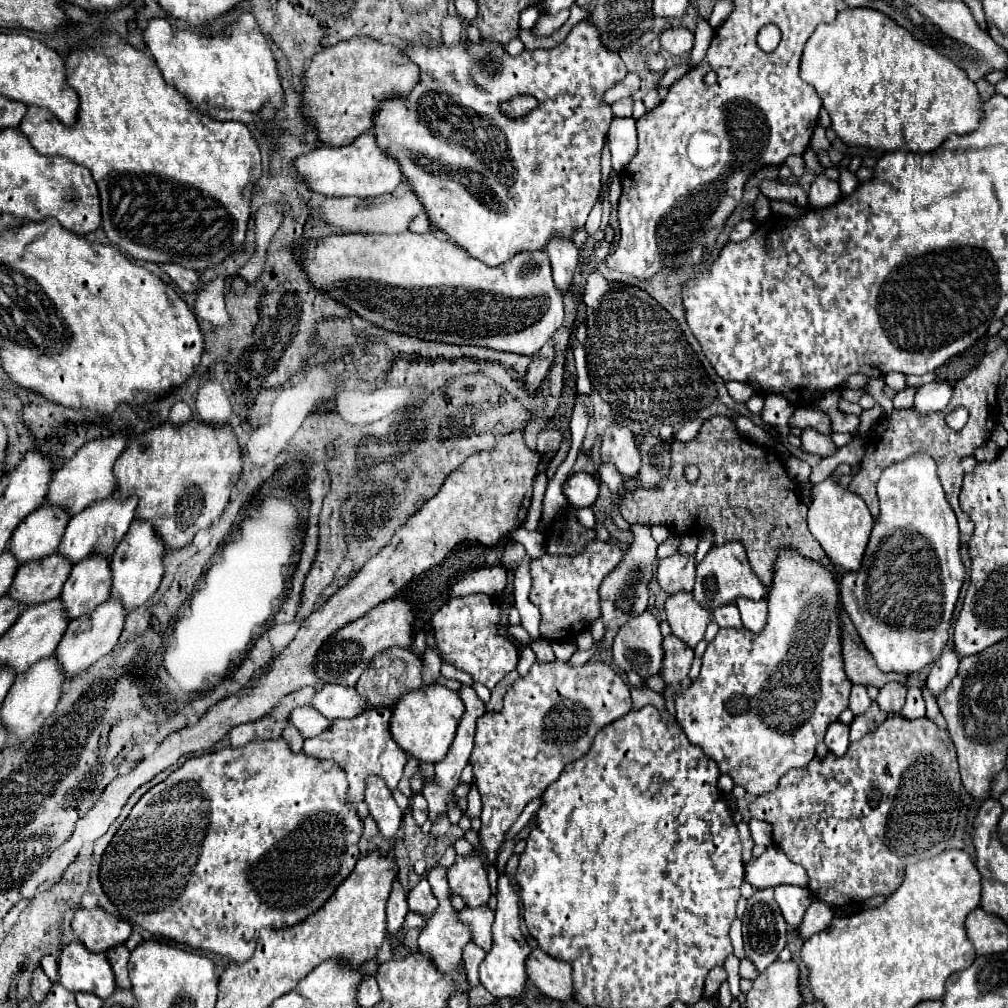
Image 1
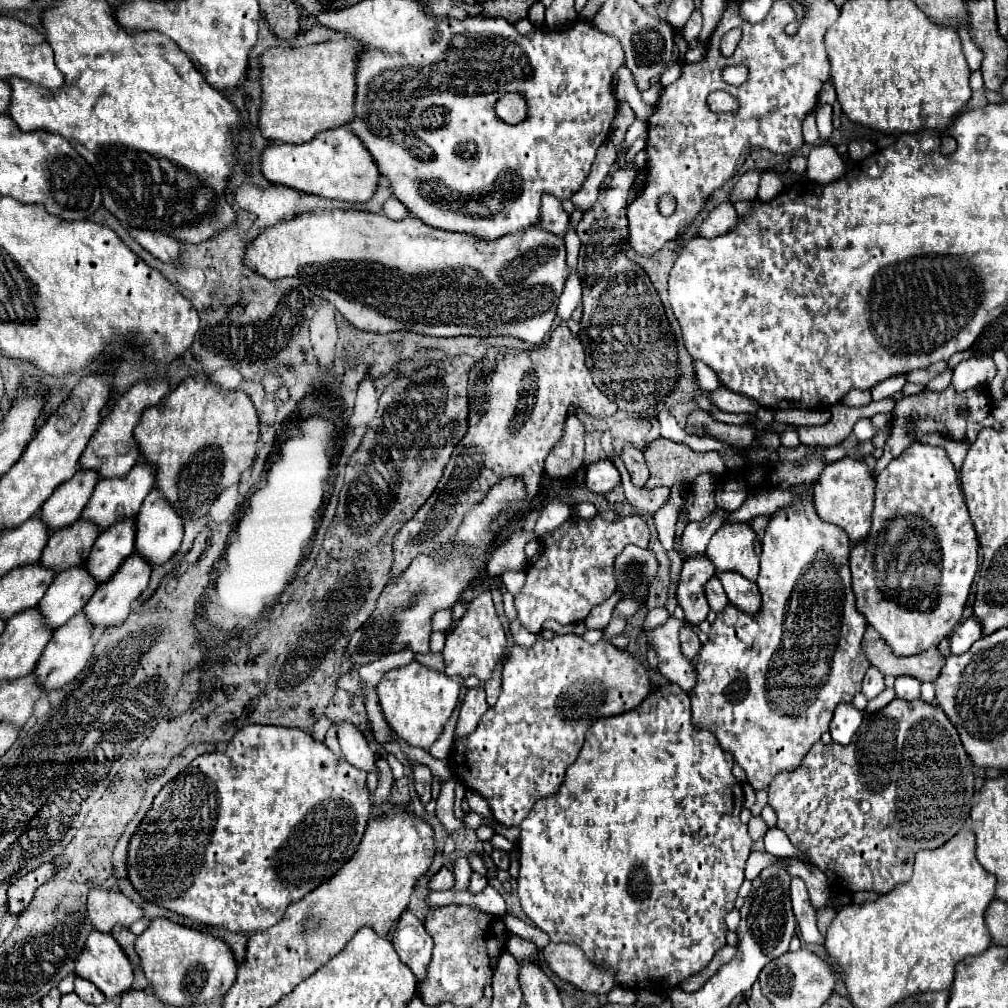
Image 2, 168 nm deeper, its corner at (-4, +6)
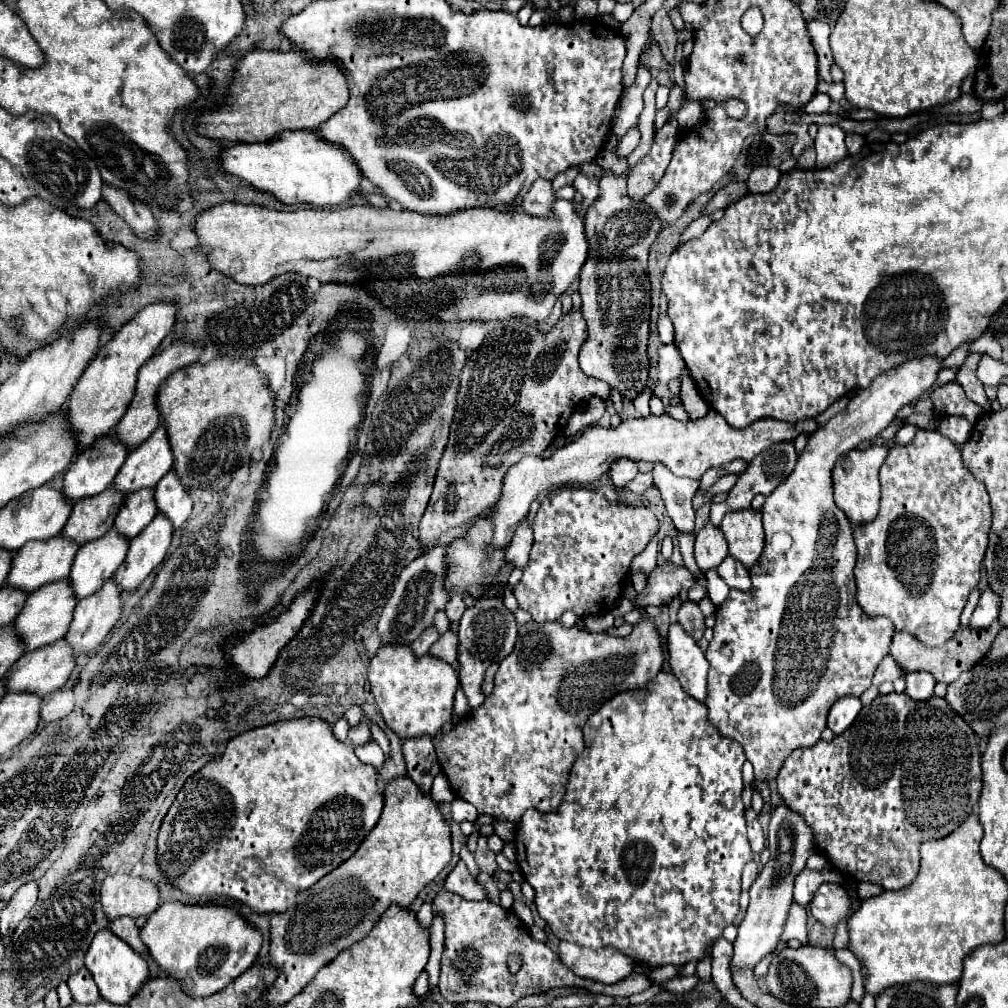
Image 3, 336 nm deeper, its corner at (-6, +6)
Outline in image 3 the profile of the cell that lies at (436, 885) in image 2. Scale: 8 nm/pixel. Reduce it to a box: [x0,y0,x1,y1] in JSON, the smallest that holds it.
[445,861,487,901]

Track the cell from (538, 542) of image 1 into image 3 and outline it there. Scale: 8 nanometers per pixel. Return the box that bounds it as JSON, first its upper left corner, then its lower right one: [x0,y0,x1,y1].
[507,519,533,567]

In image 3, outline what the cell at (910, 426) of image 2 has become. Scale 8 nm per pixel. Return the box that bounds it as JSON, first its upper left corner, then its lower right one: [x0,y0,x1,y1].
[931,381,983,423]

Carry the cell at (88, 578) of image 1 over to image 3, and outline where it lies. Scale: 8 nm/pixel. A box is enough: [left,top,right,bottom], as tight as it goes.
[115,489,157,539]

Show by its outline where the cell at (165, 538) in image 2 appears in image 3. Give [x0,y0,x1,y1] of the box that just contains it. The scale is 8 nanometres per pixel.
[155,467,193,527]

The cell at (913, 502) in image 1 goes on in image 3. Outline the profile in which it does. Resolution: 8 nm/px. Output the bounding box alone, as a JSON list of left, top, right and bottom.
[853,429,991,647]

